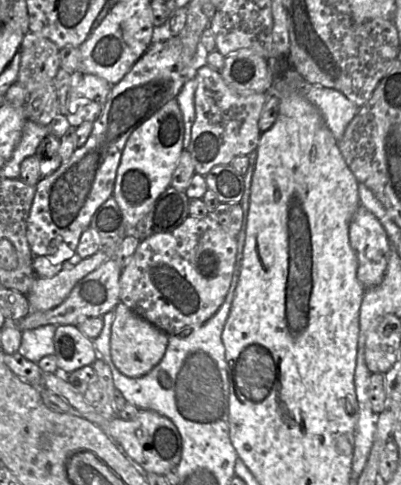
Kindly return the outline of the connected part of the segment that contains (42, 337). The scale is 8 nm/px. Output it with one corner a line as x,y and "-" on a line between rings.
50,324
37,329
23,331
19,353
37,365
42,358
54,355
56,328
57,326

